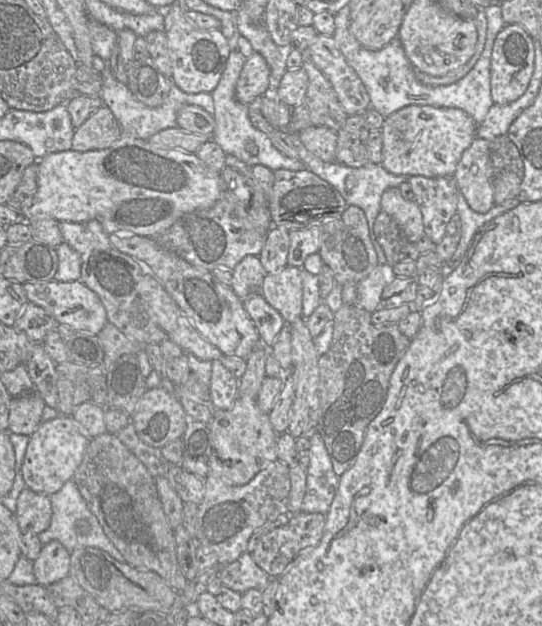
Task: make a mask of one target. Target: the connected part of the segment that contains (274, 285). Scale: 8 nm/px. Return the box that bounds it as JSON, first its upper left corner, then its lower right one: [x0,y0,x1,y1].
[258,266,303,324]

